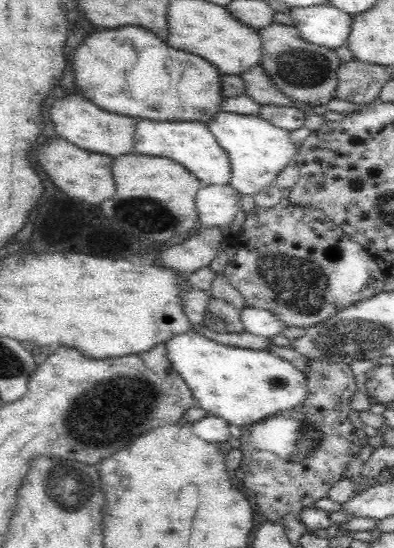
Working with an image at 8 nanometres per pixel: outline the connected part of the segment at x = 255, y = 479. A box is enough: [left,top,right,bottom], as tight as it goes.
[236,357,364,523]

